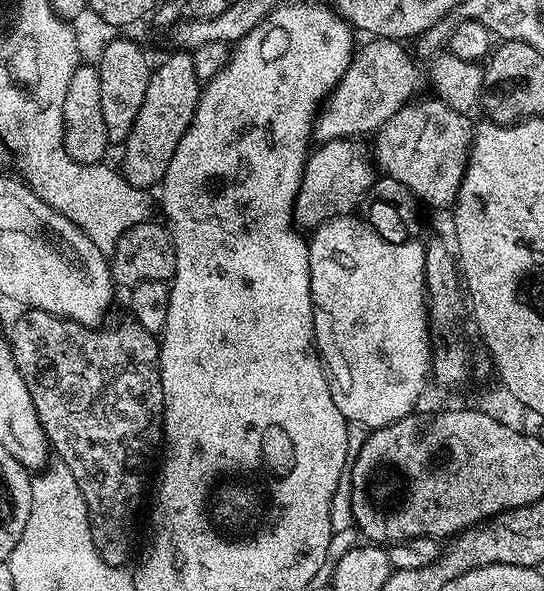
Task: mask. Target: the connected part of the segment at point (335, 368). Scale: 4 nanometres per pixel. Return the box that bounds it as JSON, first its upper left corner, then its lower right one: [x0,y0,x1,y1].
[309,214,432,429]

